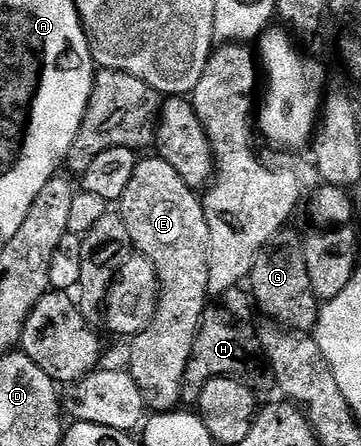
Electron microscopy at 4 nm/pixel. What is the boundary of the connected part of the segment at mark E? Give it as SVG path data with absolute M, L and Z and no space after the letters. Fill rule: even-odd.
M152 154L149 160L137 159L134 178L130 178L130 186L126 186L126 194L118 202L118 214L126 222L133 249L156 267L160 279L160 302L156 313L146 330L131 337L129 344L132 345L126 348L126 368L134 382L138 382L138 390L142 390L145 409L153 413L174 412L181 407L180 395L186 366L198 338L204 309L210 304L210 226L206 226L204 205L197 189L186 186L186 182L182 182L182 174L178 174L170 162L156 154Z

